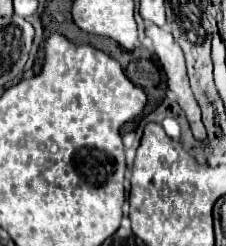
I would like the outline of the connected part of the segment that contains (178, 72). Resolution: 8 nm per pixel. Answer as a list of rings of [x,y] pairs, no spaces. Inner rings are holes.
[[[148,24],[146,26],[146,36],[152,38],[154,42],[154,52],[162,64],[162,70],[168,78],[168,88],[176,94],[176,100],[180,104],[180,108],[184,110],[192,134],[196,140],[204,140],[206,138],[206,128],[200,120],[200,108],[192,96],[190,84],[188,84],[188,76],[186,76],[186,64],[184,64],[184,54],[182,48],[178,46],[178,42],[172,38],[170,32]]]

